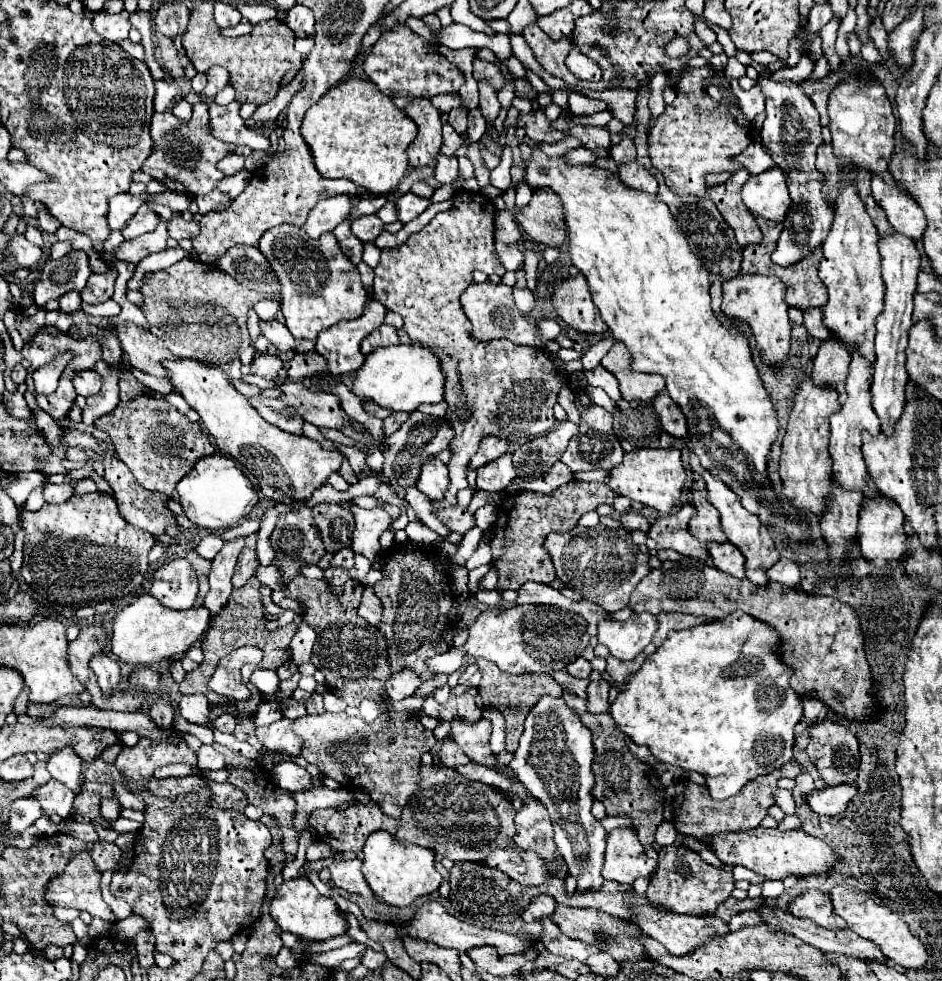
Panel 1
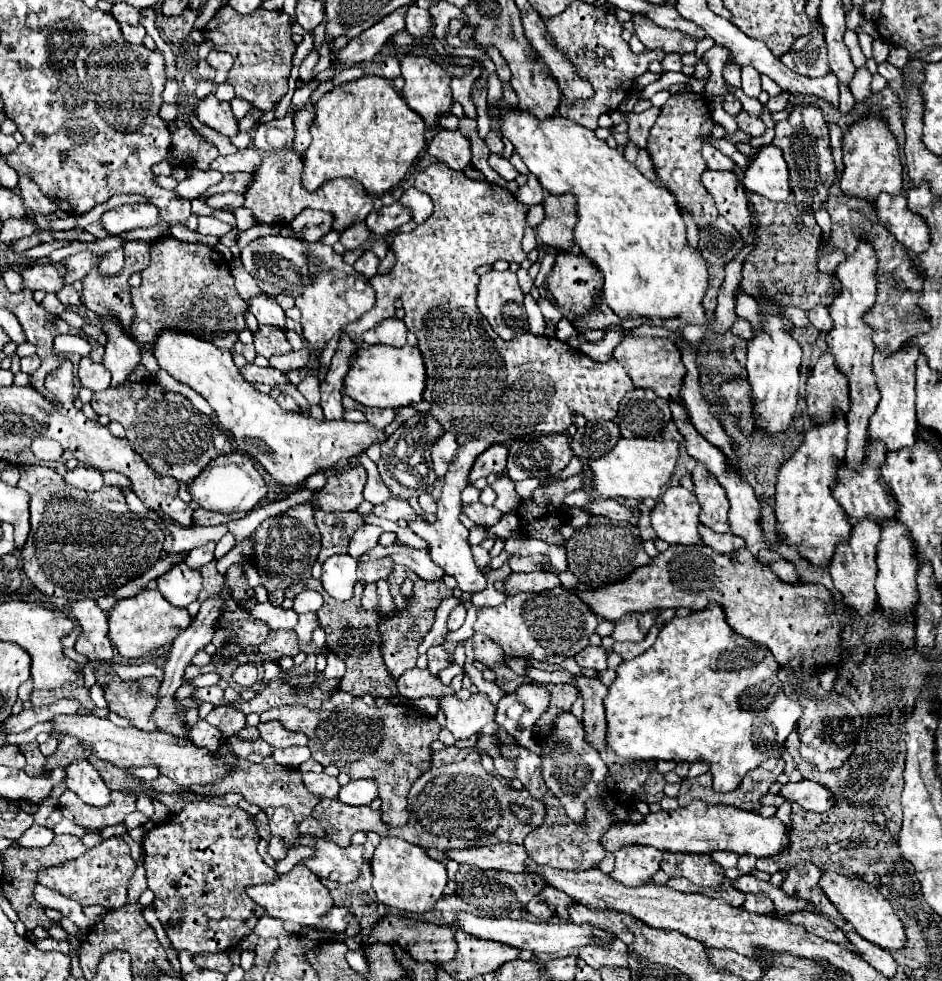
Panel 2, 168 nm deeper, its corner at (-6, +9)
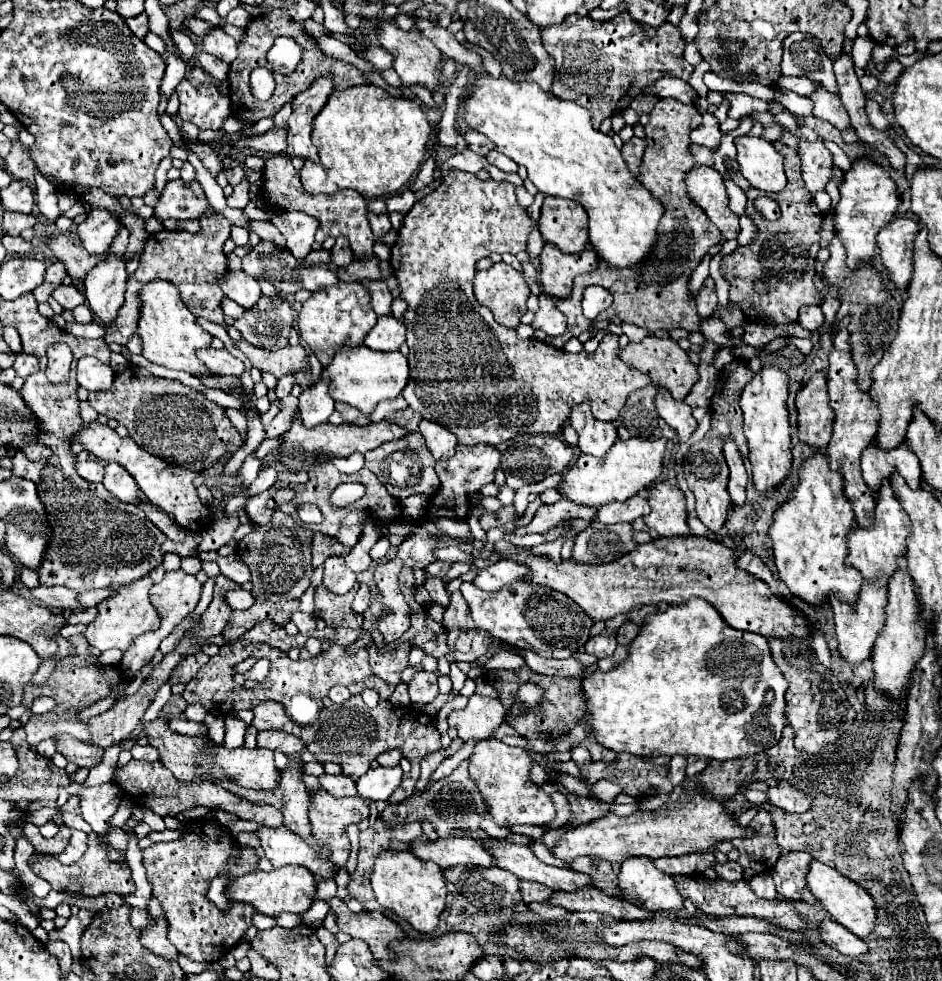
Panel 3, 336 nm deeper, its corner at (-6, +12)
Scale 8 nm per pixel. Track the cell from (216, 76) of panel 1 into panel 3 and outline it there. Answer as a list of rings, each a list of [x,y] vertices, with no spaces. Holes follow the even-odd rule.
[[[213,27],[205,37],[203,37],[203,51],[233,63],[237,59],[237,41],[229,37],[223,27]]]

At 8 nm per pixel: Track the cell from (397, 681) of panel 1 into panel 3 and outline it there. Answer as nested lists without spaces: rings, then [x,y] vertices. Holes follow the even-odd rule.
[[[419,671],[413,675],[413,681],[409,683],[409,697],[413,703],[427,705],[437,695],[439,695],[439,689],[437,689],[437,675],[435,673]]]

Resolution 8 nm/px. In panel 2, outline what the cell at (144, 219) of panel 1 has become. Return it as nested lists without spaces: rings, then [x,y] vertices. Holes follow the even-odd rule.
[[[125,204],[105,212],[101,216],[101,222],[113,236],[117,236],[135,228],[151,228],[163,220],[153,204]]]

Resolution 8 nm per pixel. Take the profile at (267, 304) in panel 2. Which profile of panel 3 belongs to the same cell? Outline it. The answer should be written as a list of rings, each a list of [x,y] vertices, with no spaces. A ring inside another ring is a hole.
[[[225,269],[223,277],[219,279],[219,285],[229,299],[233,299],[235,303],[239,303],[245,309],[251,309],[261,297],[259,283],[243,271]]]

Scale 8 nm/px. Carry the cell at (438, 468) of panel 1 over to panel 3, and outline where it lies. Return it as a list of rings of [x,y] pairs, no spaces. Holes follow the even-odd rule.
[[[421,421],[419,423],[419,431],[425,437],[425,443],[431,451],[431,455],[439,461],[439,459],[449,459],[455,453],[457,447],[457,437],[453,437],[453,433],[449,433],[445,427],[433,423],[433,421]]]

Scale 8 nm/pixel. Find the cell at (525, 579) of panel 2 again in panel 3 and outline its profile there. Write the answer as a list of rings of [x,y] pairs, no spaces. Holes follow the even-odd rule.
[[[501,559],[489,567],[481,567],[473,579],[473,585],[477,585],[479,589],[485,589],[485,591],[497,591],[497,589],[505,587],[507,583],[525,579],[527,573],[529,573],[527,565],[519,565],[515,561]]]

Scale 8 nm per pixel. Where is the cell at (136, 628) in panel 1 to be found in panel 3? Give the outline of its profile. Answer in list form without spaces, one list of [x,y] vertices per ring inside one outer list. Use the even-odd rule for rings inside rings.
[[[143,577],[133,583],[111,589],[111,595],[101,603],[97,603],[97,617],[87,625],[87,631],[83,633],[89,645],[99,651],[107,651],[113,647],[127,651],[127,647],[135,637],[139,637],[141,633],[159,629],[161,619],[157,609],[149,601],[149,589],[151,589],[151,577]]]

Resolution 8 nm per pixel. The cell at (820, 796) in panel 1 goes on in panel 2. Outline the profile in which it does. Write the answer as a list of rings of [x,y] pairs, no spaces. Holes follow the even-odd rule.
[[[801,780],[801,782],[787,782],[781,786],[781,796],[785,796],[789,802],[797,802],[807,810],[815,810],[815,812],[827,812],[833,808],[835,804],[835,794],[819,784],[819,782],[811,782],[811,780]]]

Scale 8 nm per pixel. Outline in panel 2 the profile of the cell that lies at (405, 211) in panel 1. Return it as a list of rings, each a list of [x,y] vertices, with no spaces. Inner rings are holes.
[[[399,200],[391,206],[383,206],[381,212],[371,212],[367,216],[367,226],[371,232],[377,232],[377,234],[385,234],[385,232],[393,232],[397,228],[401,228],[403,224],[411,222],[413,220],[413,212],[411,208],[403,206]]]

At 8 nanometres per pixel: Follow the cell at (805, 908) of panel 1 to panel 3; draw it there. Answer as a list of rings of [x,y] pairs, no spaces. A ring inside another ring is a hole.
[[[791,851],[777,859],[773,867],[773,879],[779,895],[791,901],[801,899],[809,905],[817,905],[817,899],[809,895],[809,889],[805,885],[805,873],[811,859],[813,857],[809,853],[801,853],[801,851]]]

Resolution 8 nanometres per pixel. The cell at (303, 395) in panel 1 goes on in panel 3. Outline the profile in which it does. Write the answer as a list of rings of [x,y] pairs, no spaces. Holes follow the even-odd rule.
[[[201,349],[201,353],[197,353],[197,357],[201,357],[201,363],[213,373],[213,375],[233,375],[233,377],[241,377],[243,373],[243,363],[233,357],[227,349]]]

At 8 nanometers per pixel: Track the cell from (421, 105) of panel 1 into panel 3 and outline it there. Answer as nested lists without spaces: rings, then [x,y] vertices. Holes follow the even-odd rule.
[[[389,21],[375,25],[375,31],[377,31],[377,39],[379,39],[381,47],[393,55],[393,69],[397,71],[397,75],[401,77],[405,87],[419,83],[419,85],[427,87],[429,91],[435,91],[441,85],[441,79],[439,79],[441,51],[421,31],[417,31],[417,29],[403,31],[395,23],[389,23]]]

